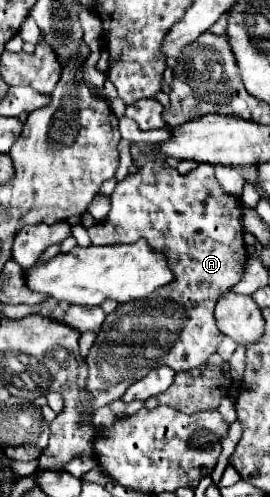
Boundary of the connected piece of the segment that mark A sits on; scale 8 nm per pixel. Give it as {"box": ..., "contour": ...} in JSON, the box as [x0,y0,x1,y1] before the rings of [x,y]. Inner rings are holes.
{"box":[82,161,246,425],"contour":[[[154,161],[140,167],[136,173],[128,173],[110,195],[112,209],[108,213],[108,221],[104,225],[96,225],[88,229],[88,235],[94,245],[114,245],[114,243],[134,243],[138,239],[146,239],[156,251],[168,257],[170,269],[174,271],[174,281],[166,287],[160,287],[142,303],[120,305],[114,313],[106,317],[98,337],[86,357],[88,363],[88,381],[86,391],[92,395],[90,407],[82,411],[82,423],[92,425],[92,415],[96,409],[116,401],[126,393],[126,389],[146,377],[154,367],[168,365],[174,371],[190,371],[194,367],[202,367],[210,355],[216,353],[218,343],[222,341],[222,333],[216,327],[214,305],[216,301],[228,293],[244,273],[246,245],[244,245],[244,225],[242,225],[242,209],[240,199],[222,191],[214,177],[214,167],[200,163],[188,175],[180,175],[176,167],[168,167],[164,161]]]}

